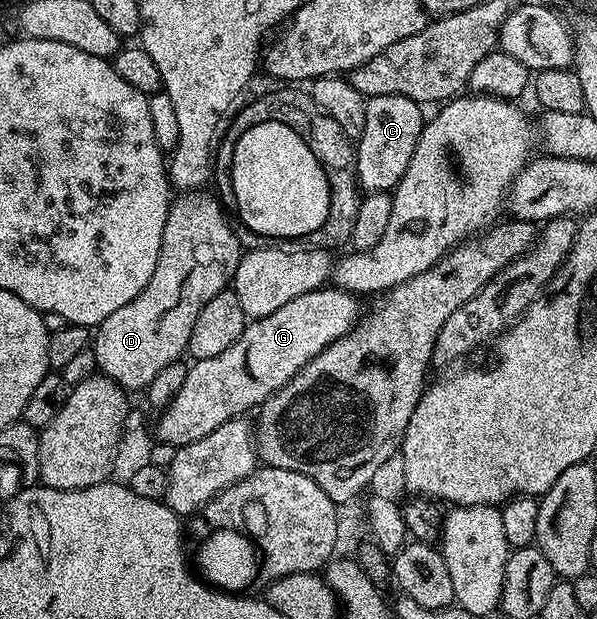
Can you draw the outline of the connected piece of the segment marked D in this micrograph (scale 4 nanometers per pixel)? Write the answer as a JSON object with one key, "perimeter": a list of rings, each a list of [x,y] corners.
{"perimeter":[[[204,189],[186,191],[171,200],[166,229],[162,229],[162,249],[158,253],[158,265],[154,265],[154,273],[150,281],[146,281],[146,289],[142,289],[142,293],[138,293],[138,297],[134,297],[130,305],[122,305],[122,309],[110,313],[110,317],[106,317],[106,321],[95,328],[90,350],[96,358],[99,374],[115,381],[125,392],[143,392],[150,381],[154,381],[154,377],[158,377],[158,373],[166,369],[166,365],[177,362],[187,352],[190,329],[194,329],[194,321],[198,321],[202,305],[206,305],[210,297],[218,297],[218,293],[225,291],[238,269],[242,254],[240,236],[235,230],[232,232],[220,199],[215,194],[207,195],[206,192]]]}

